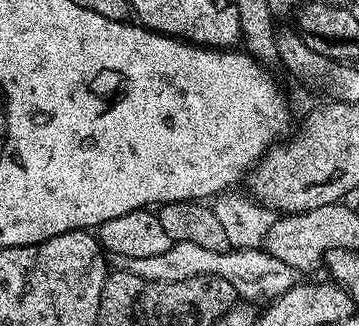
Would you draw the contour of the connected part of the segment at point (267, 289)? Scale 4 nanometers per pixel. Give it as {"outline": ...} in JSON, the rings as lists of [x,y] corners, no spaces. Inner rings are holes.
{"outline":[[[174,242],[170,250],[162,254],[153,254],[150,258],[122,258],[112,256],[110,260],[113,269],[129,272],[146,282],[186,282],[186,278],[199,276],[217,276],[226,278],[230,286],[234,286],[237,297],[244,302],[271,302],[277,296],[286,294],[298,282],[298,274],[286,262],[278,262],[270,253],[259,247],[233,247],[227,252],[205,250],[194,242]]]}

